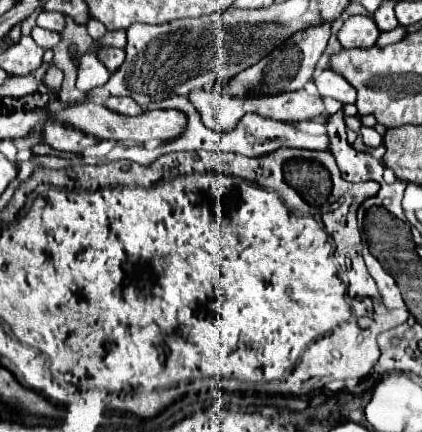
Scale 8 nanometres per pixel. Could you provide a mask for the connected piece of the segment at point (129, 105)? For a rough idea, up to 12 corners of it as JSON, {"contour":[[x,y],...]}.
{"contour":[[106,98],[104,106],[126,116],[142,114],[132,98]]}

